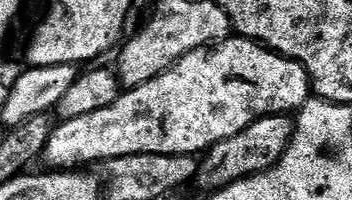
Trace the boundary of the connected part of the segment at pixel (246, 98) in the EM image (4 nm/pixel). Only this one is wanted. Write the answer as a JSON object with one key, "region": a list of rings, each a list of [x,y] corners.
{"region":[[[235,34],[185,54],[157,78],[126,89],[109,106],[105,106],[105,110],[93,110],[93,114],[81,114],[81,118],[56,123],[47,143],[45,160],[55,170],[79,170],[98,160],[108,162],[125,155],[195,156],[206,153],[207,149],[225,138],[233,138],[233,134],[241,134],[241,130],[262,116],[298,113],[311,95],[311,79],[302,64],[263,47],[255,40]]]}

